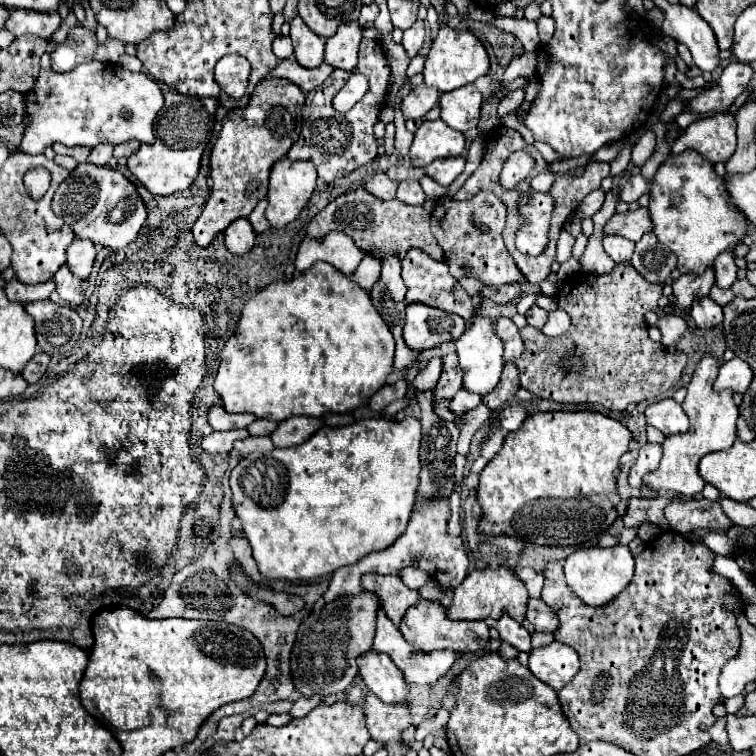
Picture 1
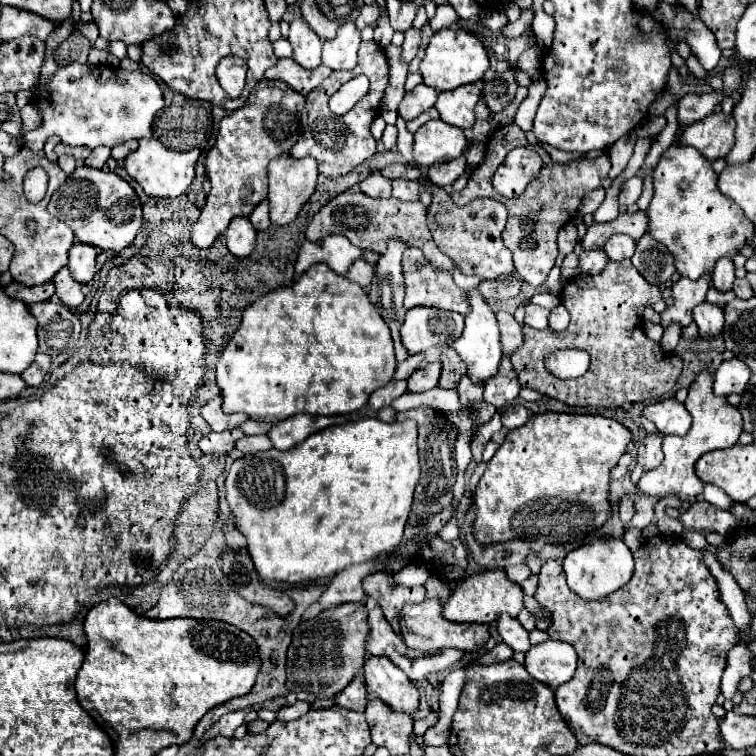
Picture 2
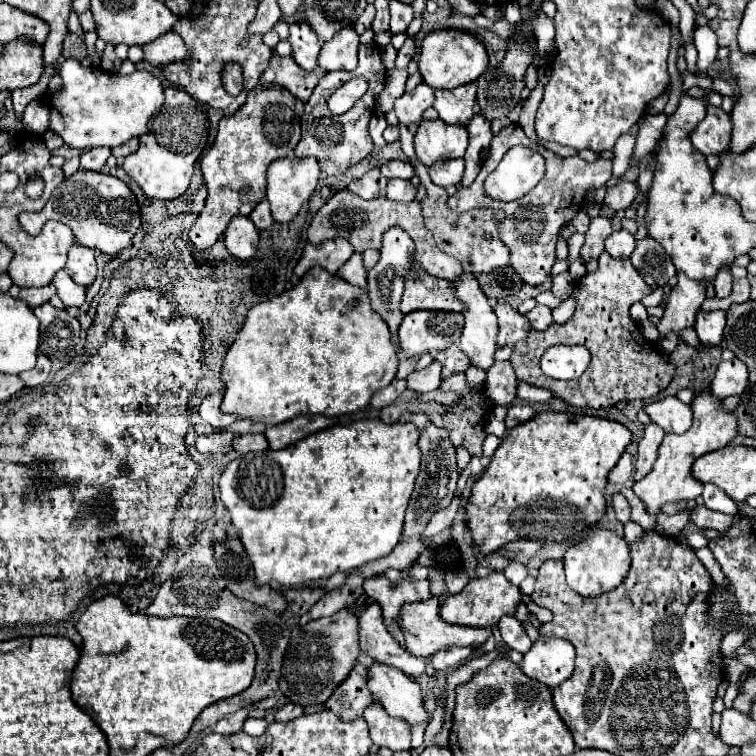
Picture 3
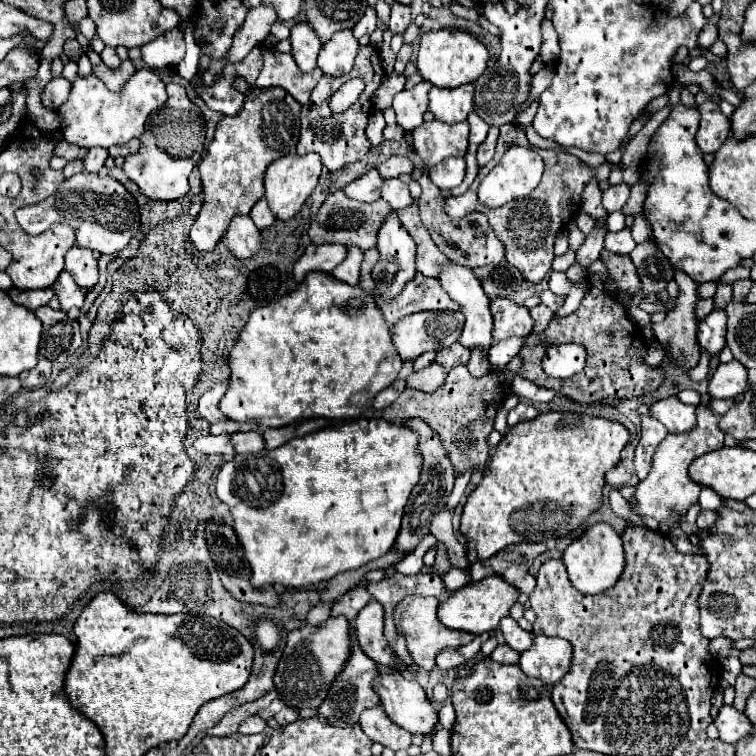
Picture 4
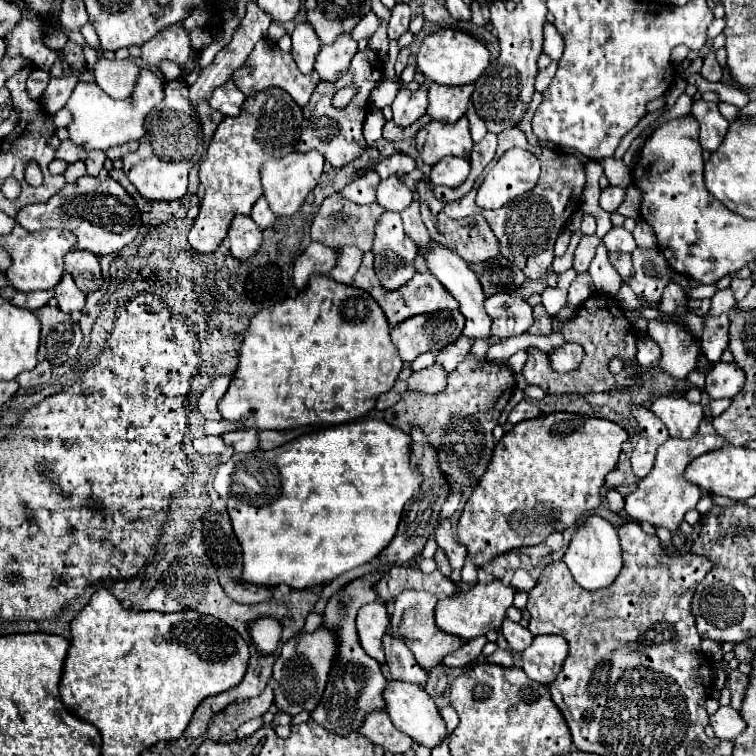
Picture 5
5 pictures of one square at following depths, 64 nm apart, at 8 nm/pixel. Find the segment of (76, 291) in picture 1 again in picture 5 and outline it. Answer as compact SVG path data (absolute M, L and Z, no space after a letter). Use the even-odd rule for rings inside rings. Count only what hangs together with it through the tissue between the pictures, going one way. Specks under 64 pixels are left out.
M68 274L62 276L60 284L54 288L54 294L56 294L56 300L58 300L58 308L60 308L62 312L66 312L66 314L84 308L86 294L76 288L72 276L68 276Z

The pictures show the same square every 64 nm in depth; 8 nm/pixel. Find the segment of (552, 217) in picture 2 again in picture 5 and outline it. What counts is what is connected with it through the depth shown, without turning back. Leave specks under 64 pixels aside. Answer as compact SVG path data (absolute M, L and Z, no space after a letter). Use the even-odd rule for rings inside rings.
M506 128L504 132L498 134L498 150L496 150L494 160L498 160L506 150L510 150L514 146L530 150L542 162L540 180L538 180L536 188L524 196L524 200L508 202L500 210L480 210L476 206L474 198L476 198L476 190L478 190L478 186L480 186L480 182L484 180L484 174L486 174L486 172L482 172L478 176L478 180L474 182L474 188L466 196L462 196L460 200L448 202L444 212L450 218L464 218L464 216L470 216L470 214L482 214L488 220L496 238L500 240L502 256L506 260L510 260L512 264L516 264L530 280L538 280L542 274L548 272L548 268L554 260L554 240L556 240L558 232L564 228L568 218L580 206L582 188L586 184L586 170L584 170L584 164L574 154L564 154L564 152L556 152L556 150L530 146L524 132L518 130L518 128Z

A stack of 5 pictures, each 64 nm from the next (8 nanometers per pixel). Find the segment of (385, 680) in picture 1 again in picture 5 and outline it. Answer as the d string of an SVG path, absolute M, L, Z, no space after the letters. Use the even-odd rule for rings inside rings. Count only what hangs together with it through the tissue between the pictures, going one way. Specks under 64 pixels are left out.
M388 680L386 688L382 692L384 700L386 700L386 712L390 716L390 720L394 722L394 726L408 734L412 740L416 740L418 744L424 744L428 748L434 748L446 734L446 726L442 716L438 714L438 708L434 704L434 700L424 692L422 686L418 684L408 684L408 682L396 682L396 680Z

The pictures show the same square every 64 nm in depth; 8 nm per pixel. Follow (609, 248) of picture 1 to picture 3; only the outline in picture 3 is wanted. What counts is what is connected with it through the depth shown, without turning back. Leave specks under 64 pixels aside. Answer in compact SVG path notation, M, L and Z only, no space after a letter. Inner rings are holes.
M626 230L612 232L606 238L606 252L614 258L628 258L634 252L634 246L636 246L636 238Z

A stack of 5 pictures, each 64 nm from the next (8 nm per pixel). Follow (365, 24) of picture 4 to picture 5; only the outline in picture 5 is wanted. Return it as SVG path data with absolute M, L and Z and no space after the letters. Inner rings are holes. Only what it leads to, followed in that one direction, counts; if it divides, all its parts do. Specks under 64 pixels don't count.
M368 12L368 14L358 22L358 26L352 30L352 38L354 38L354 40L370 38L370 36L376 32L378 26L380 26L380 20L376 18L376 14L374 14L374 12Z

